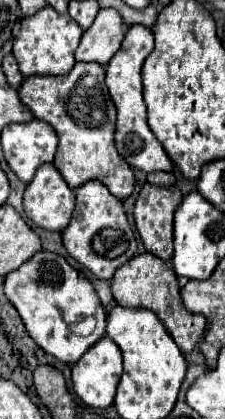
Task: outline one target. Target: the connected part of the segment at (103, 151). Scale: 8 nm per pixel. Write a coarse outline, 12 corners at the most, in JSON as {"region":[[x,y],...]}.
{"region":[[99,63],[25,77],[17,91],[57,131],[71,189],[97,179],[131,195],[113,145],[115,105]]}

